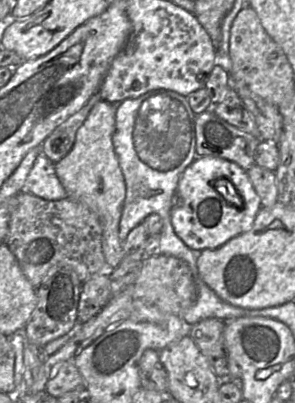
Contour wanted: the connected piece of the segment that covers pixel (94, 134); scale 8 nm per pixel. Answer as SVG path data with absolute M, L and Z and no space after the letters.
M106 101L97 102L78 129L70 152L54 164L55 173L67 195L88 206L99 218L102 228L102 250L107 265L115 269L124 258L119 239L119 223L126 196L126 184L113 146L116 106Z

